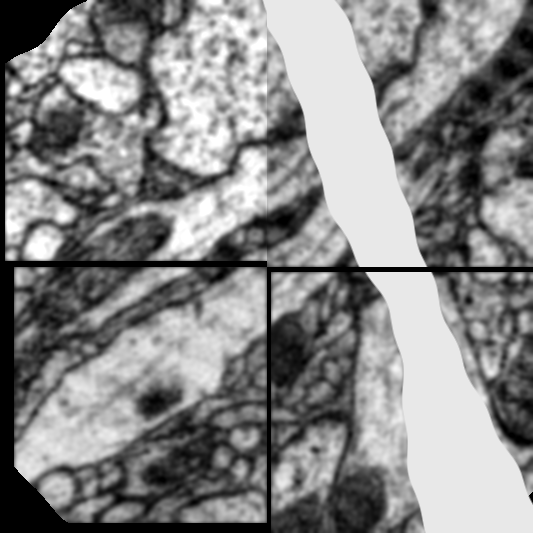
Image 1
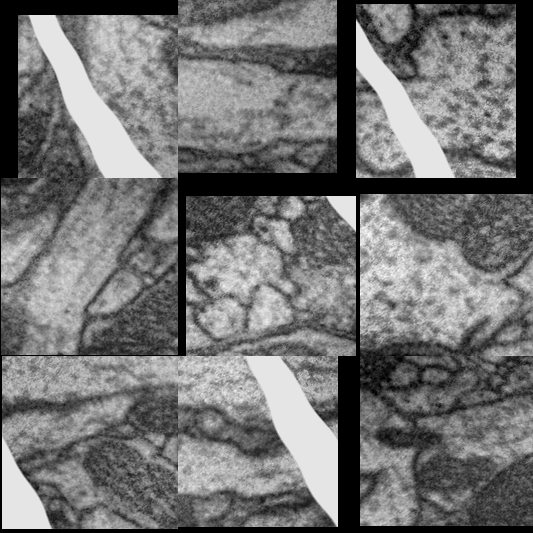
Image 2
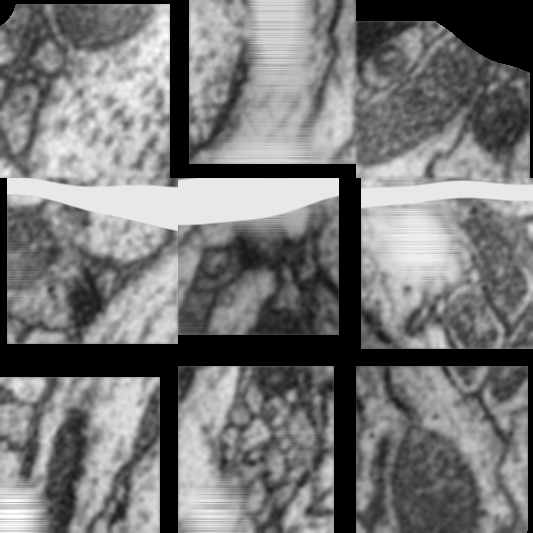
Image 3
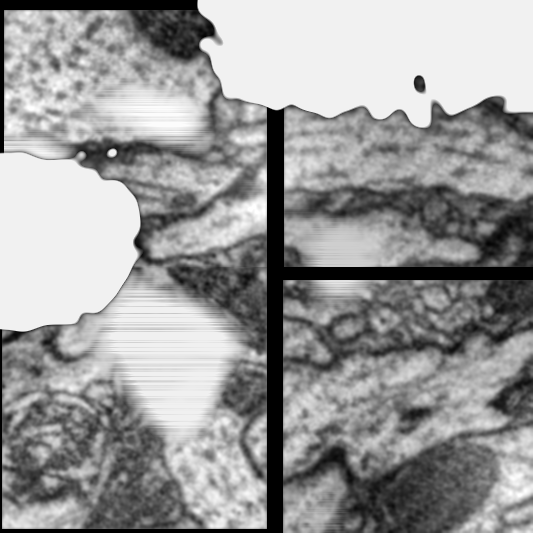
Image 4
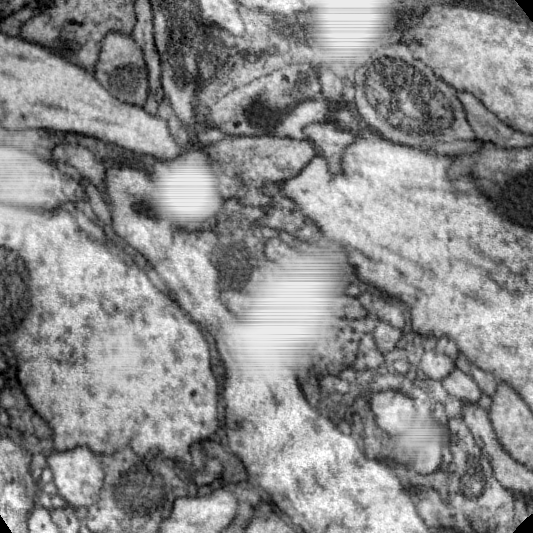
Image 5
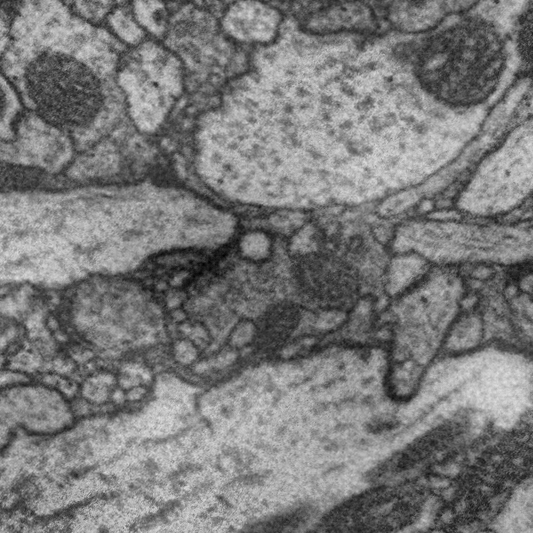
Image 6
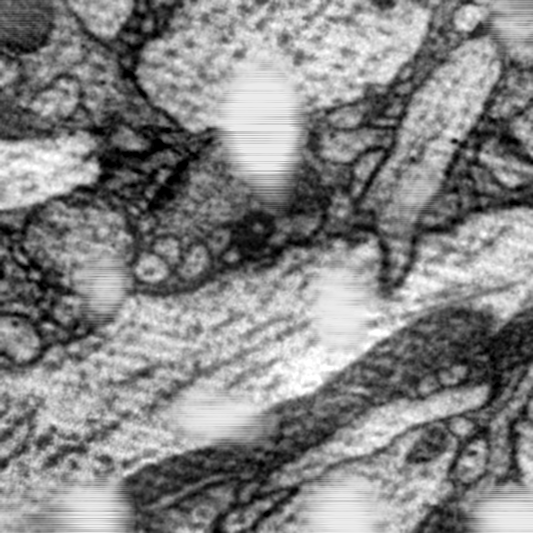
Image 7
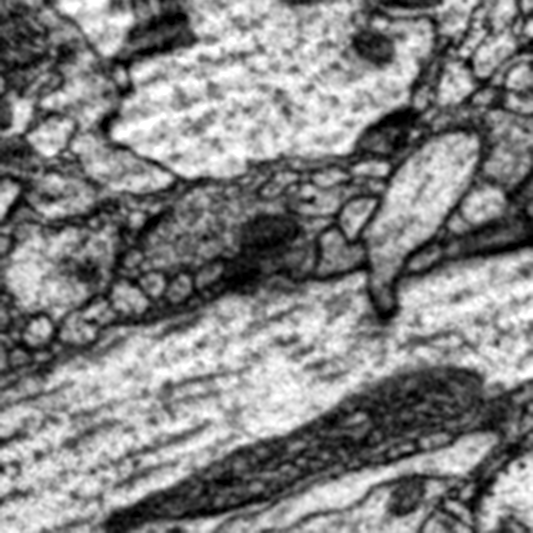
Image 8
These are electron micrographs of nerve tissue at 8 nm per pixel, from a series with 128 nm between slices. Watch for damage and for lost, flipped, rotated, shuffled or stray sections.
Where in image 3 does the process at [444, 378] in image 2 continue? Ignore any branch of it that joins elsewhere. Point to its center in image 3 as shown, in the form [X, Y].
[256, 501]

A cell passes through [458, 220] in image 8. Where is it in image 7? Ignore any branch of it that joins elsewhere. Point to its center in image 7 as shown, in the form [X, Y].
[485, 186]

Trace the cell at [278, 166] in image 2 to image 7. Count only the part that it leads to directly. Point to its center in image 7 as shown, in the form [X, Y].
[150, 268]

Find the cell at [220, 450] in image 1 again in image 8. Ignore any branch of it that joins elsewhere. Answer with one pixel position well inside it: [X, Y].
[39, 333]

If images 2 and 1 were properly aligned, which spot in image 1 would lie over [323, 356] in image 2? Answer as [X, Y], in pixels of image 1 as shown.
[279, 156]

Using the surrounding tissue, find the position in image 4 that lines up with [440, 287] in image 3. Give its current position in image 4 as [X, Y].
[68, 385]

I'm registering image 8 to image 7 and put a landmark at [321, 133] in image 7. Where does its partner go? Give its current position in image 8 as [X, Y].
[312, 185]

